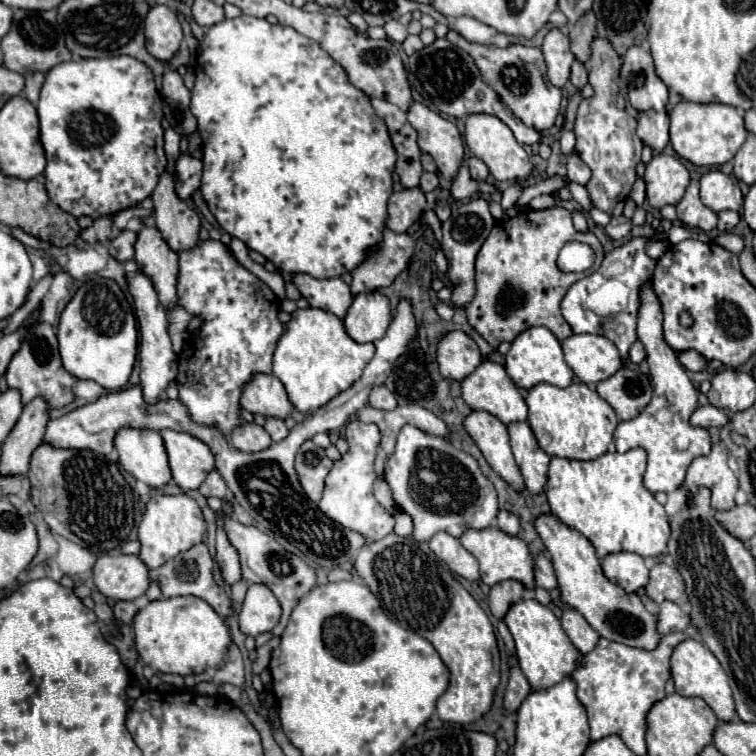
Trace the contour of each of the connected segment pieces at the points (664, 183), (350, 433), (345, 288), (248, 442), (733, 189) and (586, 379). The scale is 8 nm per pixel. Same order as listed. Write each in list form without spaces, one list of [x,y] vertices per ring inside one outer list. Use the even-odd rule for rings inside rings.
[[[656,154],[650,164],[646,164],[644,182],[646,200],[652,208],[660,210],[668,204],[676,206],[682,200],[682,194],[686,192],[686,186],[690,182],[690,174],[678,158]]]
[[[350,420],[346,424],[346,438],[350,450],[342,456],[340,462],[334,462],[334,468],[330,470],[326,478],[324,496],[320,500],[320,510],[334,522],[340,522],[344,528],[354,530],[368,538],[370,542],[384,538],[394,530],[394,518],[390,512],[386,512],[374,498],[372,484],[376,480],[374,476],[374,458],[376,448],[380,442],[380,430],[376,424],[366,424],[360,420]]]
[[[294,274],[294,284],[300,294],[310,302],[312,308],[332,312],[338,318],[344,318],[354,296],[350,286],[340,278],[316,280],[310,274]]]
[[[244,422],[230,434],[230,444],[240,450],[240,452],[262,452],[272,444],[272,438],[266,434],[266,430],[258,424],[248,424]]]
[[[710,170],[700,178],[700,198],[704,206],[714,212],[722,210],[740,210],[742,194],[734,176],[728,176],[720,170]]]
[[[572,334],[562,342],[566,364],[584,384],[598,384],[622,368],[616,346],[594,334]]]

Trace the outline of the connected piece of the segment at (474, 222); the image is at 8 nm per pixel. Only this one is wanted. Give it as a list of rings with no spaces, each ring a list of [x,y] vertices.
[[[484,198],[460,204],[456,208],[452,208],[452,216],[442,224],[442,250],[448,258],[448,278],[452,280],[452,304],[458,308],[466,308],[470,304],[470,300],[474,298],[474,258],[482,246],[482,242],[488,238],[492,226],[494,226],[494,218],[488,210],[488,202]]]

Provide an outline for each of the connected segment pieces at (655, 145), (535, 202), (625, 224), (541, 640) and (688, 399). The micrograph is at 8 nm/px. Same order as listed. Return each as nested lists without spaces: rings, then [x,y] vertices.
[[[648,110],[638,118],[638,136],[654,152],[662,152],[668,144],[668,114]]]
[[[542,194],[542,196],[536,196],[530,200],[530,208],[532,210],[544,210],[544,208],[552,208],[554,206],[554,196],[550,194]]]
[[[612,218],[610,220],[610,224],[606,226],[606,234],[610,236],[610,238],[614,238],[614,240],[620,240],[620,238],[626,238],[628,234],[630,234],[630,230],[632,230],[632,220],[626,220],[626,218]]]
[[[526,598],[508,610],[504,622],[514,636],[520,668],[528,678],[532,690],[546,690],[562,682],[580,666],[582,654],[574,648],[574,644],[562,630],[560,620],[554,616],[554,612],[548,606],[542,606],[534,598]]]
[[[650,284],[642,288],[640,296],[640,312],[638,312],[638,340],[644,344],[648,352],[650,374],[654,380],[654,396],[652,402],[632,420],[620,422],[614,432],[614,446],[618,452],[626,452],[634,446],[642,446],[648,452],[648,468],[644,474],[644,486],[656,492],[674,492],[684,482],[686,470],[694,458],[706,456],[712,448],[712,440],[706,428],[690,426],[690,414],[698,408],[698,390],[688,378],[684,366],[678,362],[674,350],[666,344],[662,336],[662,310],[658,298]]]

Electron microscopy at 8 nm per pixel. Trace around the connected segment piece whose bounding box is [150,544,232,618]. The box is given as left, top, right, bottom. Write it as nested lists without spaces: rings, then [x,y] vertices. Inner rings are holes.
[[[196,544],[194,548],[178,554],[176,558],[168,560],[164,566],[156,568],[150,572],[150,578],[156,580],[162,588],[162,594],[164,598],[172,598],[172,596],[198,596],[202,598],[204,602],[208,602],[222,618],[230,618],[232,616],[232,598],[216,584],[214,580],[214,560],[206,548],[206,544]]]

